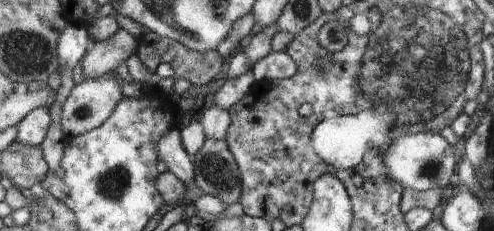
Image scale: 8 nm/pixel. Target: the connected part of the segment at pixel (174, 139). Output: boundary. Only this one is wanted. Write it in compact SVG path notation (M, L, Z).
M180 129L169 130L159 141L157 153L169 172L174 173L185 185L194 185L194 167L180 138Z

